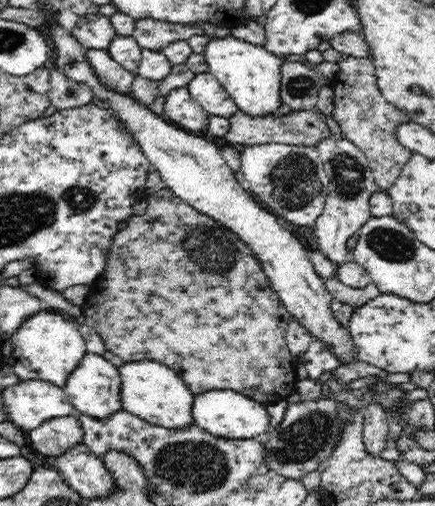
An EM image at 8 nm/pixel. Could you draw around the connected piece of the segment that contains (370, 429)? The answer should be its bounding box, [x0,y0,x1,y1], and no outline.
[361,404,388,456]

